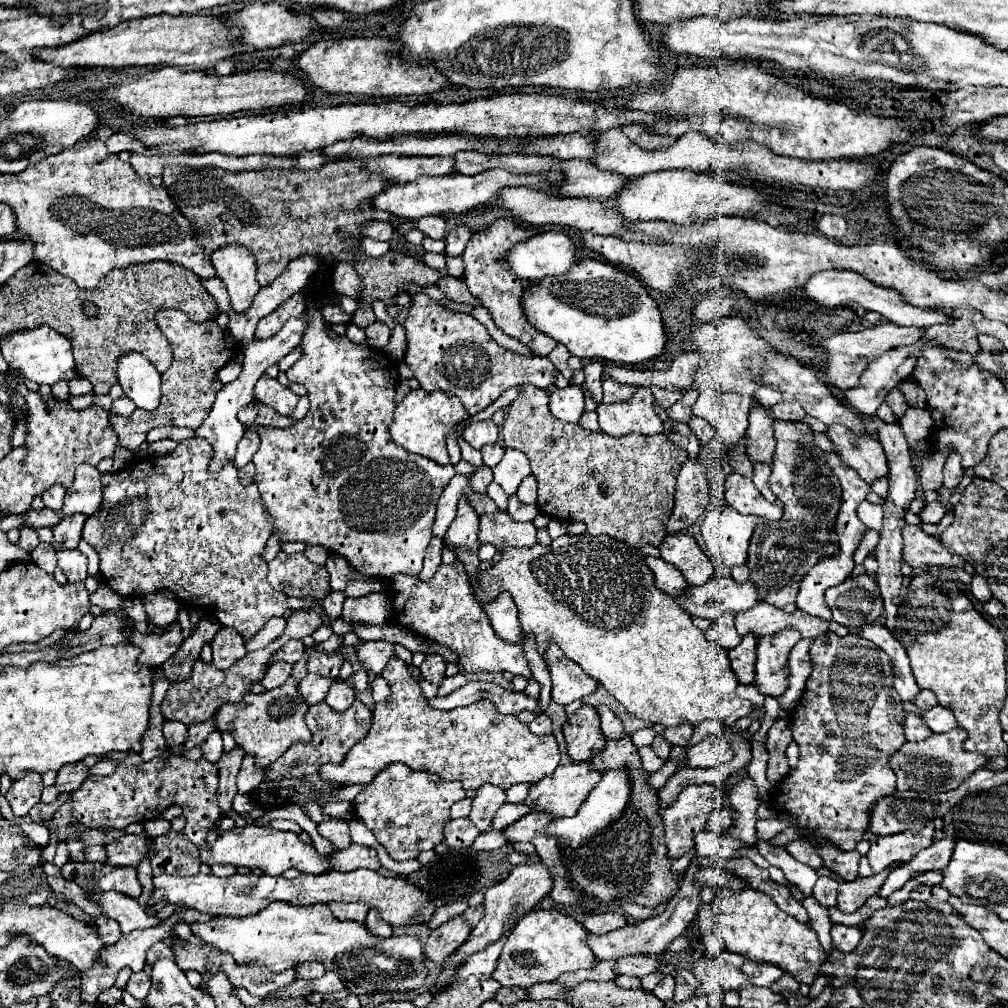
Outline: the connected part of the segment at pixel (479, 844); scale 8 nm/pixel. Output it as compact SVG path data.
M492 830L492 832L484 832L480 834L474 844L470 846L470 850L494 850L506 844L506 838L502 836L502 830Z

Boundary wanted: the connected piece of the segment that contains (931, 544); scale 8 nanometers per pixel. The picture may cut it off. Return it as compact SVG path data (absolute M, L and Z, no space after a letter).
M906 524L902 528L904 536L904 550L902 558L908 566L920 568L924 564L936 564L936 566L964 566L964 560L954 554L950 548L944 548L942 542L934 540L932 534L926 534L920 526Z

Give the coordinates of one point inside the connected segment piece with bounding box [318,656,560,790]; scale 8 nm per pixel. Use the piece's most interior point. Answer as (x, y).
(475, 744)

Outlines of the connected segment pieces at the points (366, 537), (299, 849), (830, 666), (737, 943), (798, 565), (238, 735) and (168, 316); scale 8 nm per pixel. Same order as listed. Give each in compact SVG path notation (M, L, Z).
M306 310L306 314L308 314L310 322L306 324L302 340L300 340L302 356L300 356L300 360L294 366L288 368L286 376L288 376L290 382L298 382L298 384L306 386L308 398L310 398L308 414L302 420L298 420L294 426L290 426L290 428L272 428L272 426L258 426L258 424L248 424L246 426L248 430L258 432L258 436L262 440L258 452L252 458L252 462L256 466L256 478L254 480L258 484L260 494L262 494L266 510L274 516L274 530L278 530L286 542L294 540L294 542L322 544L330 552L336 552L336 554L344 556L358 572L362 572L364 576L370 576L370 578L388 578L388 576L392 576L396 572L408 574L408 576L418 576L420 570L422 570L424 550L426 550L426 546L432 540L432 524L434 524L434 514L436 514L436 502L438 502L442 490L446 488L450 478L454 478L456 474L460 474L460 472L472 474L476 469L470 463L464 462L464 460L460 460L456 466L454 464L440 466L440 464L436 464L436 462L432 462L432 460L428 460L424 456L418 456L418 454L406 452L404 448L394 446L392 440L390 440L390 434L388 434L388 426L394 420L394 408L396 408L396 402L394 402L394 390L396 390L396 382L398 382L398 366L396 366L396 362L392 362L384 352L374 352L374 348L370 348L368 344L362 344L362 346L352 344L346 336L340 336L340 338L334 338L334 340L328 338L328 332L326 332L326 326L324 326L324 320L322 320L320 312L318 310L316 312L314 310Z
M246 824L246 826L234 826L232 830L220 834L214 842L214 846L208 846L204 842L198 846L200 860L202 864L214 866L214 864L232 864L232 866L246 866L246 868L260 868L262 872L270 876L280 876L288 868L298 868L300 872L310 872L310 874L322 874L328 868L326 856L320 856L314 846L302 844L298 834L294 832L278 832L268 826L256 826L256 824Z
M826 632L812 642L810 662L812 672L804 696L796 710L790 712L792 736L800 748L800 762L782 784L776 786L770 806L798 816L798 826L802 830L820 832L840 850L854 850L854 846L864 838L870 806L878 798L896 790L896 776L890 772L888 758L906 742L902 730L906 710L890 684L890 658L862 636L848 634L842 638L834 632Z
M719 888L714 906L718 914L714 932L722 936L730 952L742 954L750 960L776 964L802 984L812 984L818 968L828 960L824 948L818 942L818 934L808 924L802 924L794 916L788 916L784 910L780 910L776 902L764 892L754 888L744 888L738 892Z
M776 420L776 452L768 484L776 498L784 502L784 516L756 528L746 562L752 584L764 596L784 596L786 586L800 586L802 578L824 558L822 548L838 544L834 526L842 502L842 488L828 468L822 450L812 442L810 432L806 424Z
M290 678L286 680L286 684L270 692L246 694L244 700L238 704L222 704L214 716L218 732L232 734L236 744L246 754L254 756L258 768L268 768L272 762L276 762L282 756L282 752L286 752L286 748L292 742L310 740L310 730L304 724L304 714L308 710L308 704L302 702L296 686L298 682Z
M161 309L156 312L156 324L160 332L166 336L172 348L172 364L162 374L162 400L154 412L134 410L130 418L120 418L116 414L110 416L110 424L120 438L120 446L128 450L136 450L138 442L144 442L144 434L158 426L186 426L198 428L202 424L210 404L214 402L214 392L222 388L220 382L214 380L216 370L226 366L240 350L234 348L234 340L224 328L218 328L216 320L210 322L194 322L186 314L174 309Z

